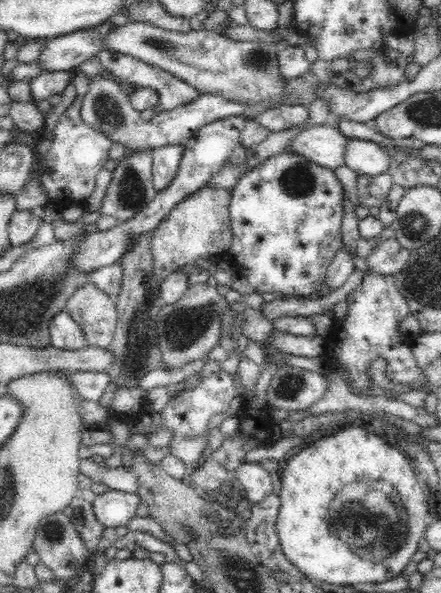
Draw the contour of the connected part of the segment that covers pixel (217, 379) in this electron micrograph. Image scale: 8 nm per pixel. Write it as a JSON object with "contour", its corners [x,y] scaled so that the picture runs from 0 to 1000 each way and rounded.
{"contour":[[[510,626],[476,627],[472,634],[456,639],[442,656],[417,656],[376,678],[372,690],[363,691],[367,707],[365,722],[390,730],[385,749],[381,749],[383,767],[399,769],[422,786],[424,793],[444,789],[460,776],[463,761],[474,747],[476,708],[485,700],[508,696],[526,671],[540,664],[522,641],[522,634]]]}

